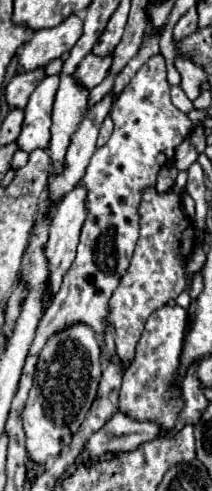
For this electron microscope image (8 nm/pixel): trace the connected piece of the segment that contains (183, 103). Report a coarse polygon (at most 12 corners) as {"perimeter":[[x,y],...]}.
{"perimeter":[[180,86],[170,88],[172,104],[180,112],[190,112],[194,106]]}

